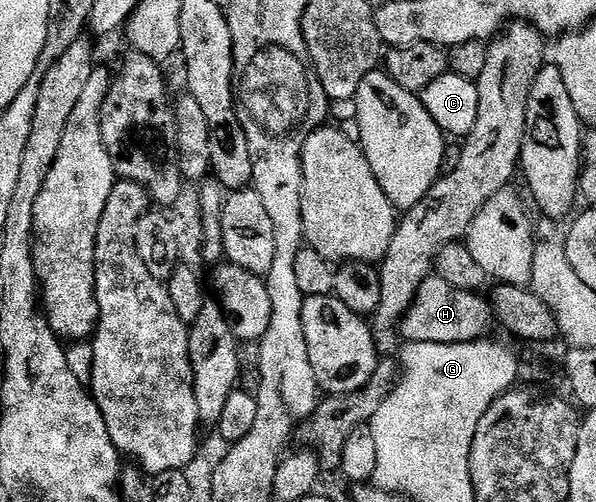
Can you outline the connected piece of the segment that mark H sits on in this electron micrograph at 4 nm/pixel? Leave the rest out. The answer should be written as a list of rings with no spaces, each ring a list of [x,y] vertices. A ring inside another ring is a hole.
[[[430,275],[418,286],[410,310],[401,318],[398,332],[407,343],[442,342],[443,344],[461,344],[474,342],[489,335],[488,327],[493,327],[492,305],[479,292],[467,292],[450,286],[438,275]]]

